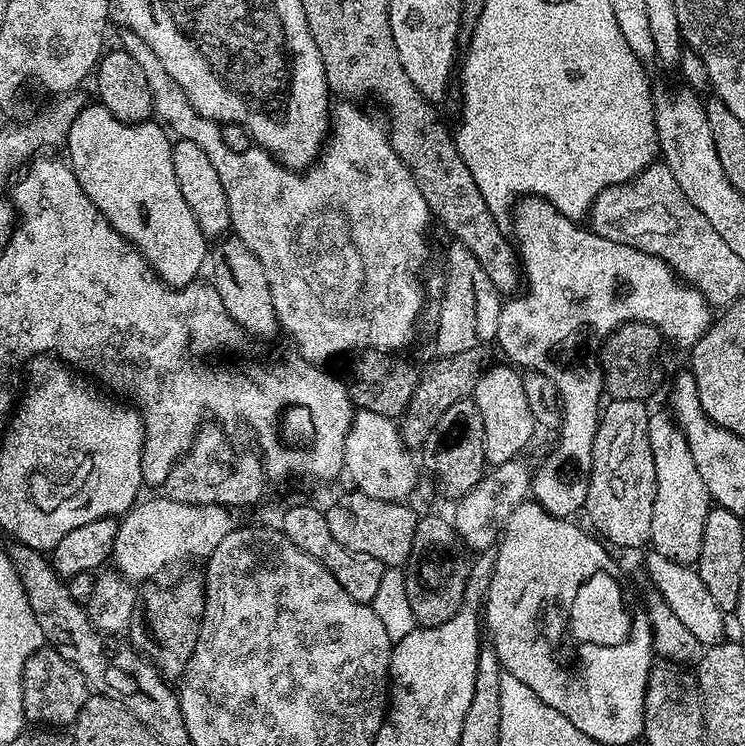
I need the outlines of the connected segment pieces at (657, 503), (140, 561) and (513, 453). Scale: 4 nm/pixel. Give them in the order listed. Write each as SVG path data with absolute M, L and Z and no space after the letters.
M653 411L649 415L650 454L654 454L654 518L650 518L650 544L655 552L679 564L695 565L702 550L702 526L706 526L706 514L710 497L706 482L698 475L694 457L683 430L673 419L671 411Z
M157 494L153 500L141 499L133 504L130 511L124 513L118 520L118 534L114 542L114 550L111 559L114 561L115 571L133 582L152 582L157 579L163 568L172 568L183 560L192 560L195 556L207 558L212 555L213 550L226 538L228 532L238 527L236 512L226 508L222 504L187 504L177 500L169 500L163 494Z
M503 363L484 368L470 397L478 406L478 414L482 414L482 450L485 461L492 466L517 459L521 455L520 451L531 442L532 431L536 428L536 416L528 401L528 388L520 377L523 375L511 363Z

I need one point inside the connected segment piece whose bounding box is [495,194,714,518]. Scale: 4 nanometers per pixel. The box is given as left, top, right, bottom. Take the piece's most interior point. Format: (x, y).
(578, 281)

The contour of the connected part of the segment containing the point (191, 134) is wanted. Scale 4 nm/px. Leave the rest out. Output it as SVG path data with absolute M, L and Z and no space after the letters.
M127 30L121 32L120 40L124 43L121 44L123 51L128 52L130 58L136 59L138 66L142 66L142 71L146 73L146 82L150 82L152 111L155 119L167 125L173 133L176 131L175 135L179 139L195 142L201 150L206 150L207 156L210 157L214 171L222 182L222 190L226 190L226 202L230 202L231 231L234 233L235 239L246 242L246 246L250 246L250 250L254 250L258 262L262 262L262 270L266 270L266 282L270 282L270 298L274 298L274 310L280 327L285 333L288 331L300 343L300 352L305 356L301 357L313 365L324 366L327 365L327 360L332 360L335 356L342 355L343 352L354 351L353 353L355 353L357 350L366 348L400 350L396 348L406 347L416 332L416 319L419 318L420 311L424 308L424 296L426 297L426 288L422 283L422 276L420 280L420 267L424 264L423 258L428 254L430 213L426 206L426 198L422 198L422 190L418 190L418 182L414 174L394 150L389 129L381 121L380 125L374 117L364 116L363 110L356 105L359 103L340 102L337 108L335 105L331 109L330 135L316 163L310 168L303 170L288 168L259 146L253 146L244 152L235 152L226 146L226 142L222 142L220 124L215 120L200 116L198 110L194 110L194 106L188 95L182 90L182 86L178 86L178 82L174 82L174 78L170 78L170 74L166 74L166 66L162 66L158 54L154 54L154 50L150 50L150 46L146 46L146 42L142 38L138 38L138 34Z

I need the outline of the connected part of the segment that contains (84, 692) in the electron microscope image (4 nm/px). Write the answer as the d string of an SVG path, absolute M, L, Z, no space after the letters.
M45 646L37 650L26 662L24 673L22 674L22 710L24 711L25 721L34 723L36 726L71 726L75 724L82 706L87 702L90 695L88 683L84 676L69 660L62 658L56 649Z

